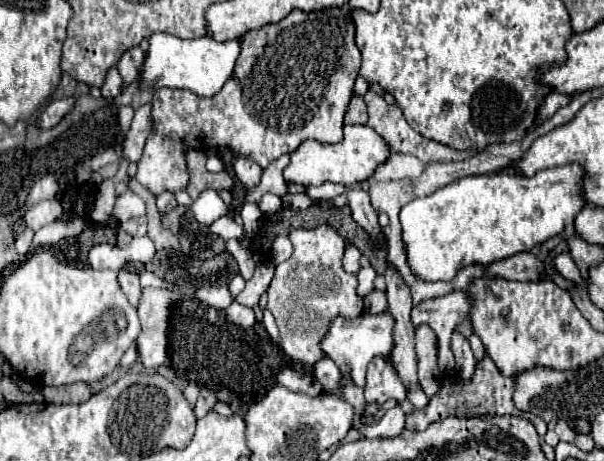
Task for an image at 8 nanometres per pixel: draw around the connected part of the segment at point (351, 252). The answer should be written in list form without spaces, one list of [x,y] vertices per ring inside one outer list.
[[[349,246],[347,250],[345,250],[345,254],[343,254],[343,260],[341,260],[341,264],[343,264],[343,270],[345,272],[349,272],[349,274],[357,274],[359,272],[359,256],[361,256],[361,252],[359,252],[359,248],[355,248],[355,246]]]

